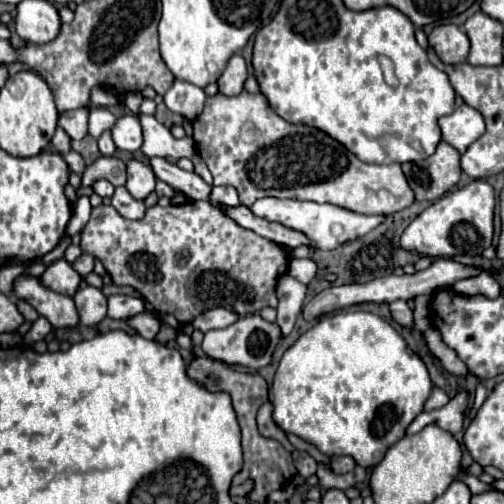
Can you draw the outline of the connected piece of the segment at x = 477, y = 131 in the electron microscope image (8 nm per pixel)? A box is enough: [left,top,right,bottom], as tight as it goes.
[438,104,484,152]

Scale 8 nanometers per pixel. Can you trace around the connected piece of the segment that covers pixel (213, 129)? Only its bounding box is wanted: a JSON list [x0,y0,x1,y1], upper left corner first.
[192,90,414,214]

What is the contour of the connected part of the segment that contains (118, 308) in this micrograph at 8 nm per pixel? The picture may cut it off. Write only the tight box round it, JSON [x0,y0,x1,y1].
[107,294,148,320]

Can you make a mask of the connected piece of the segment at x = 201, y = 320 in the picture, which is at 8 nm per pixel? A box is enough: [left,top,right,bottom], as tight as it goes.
[192,308,238,334]

